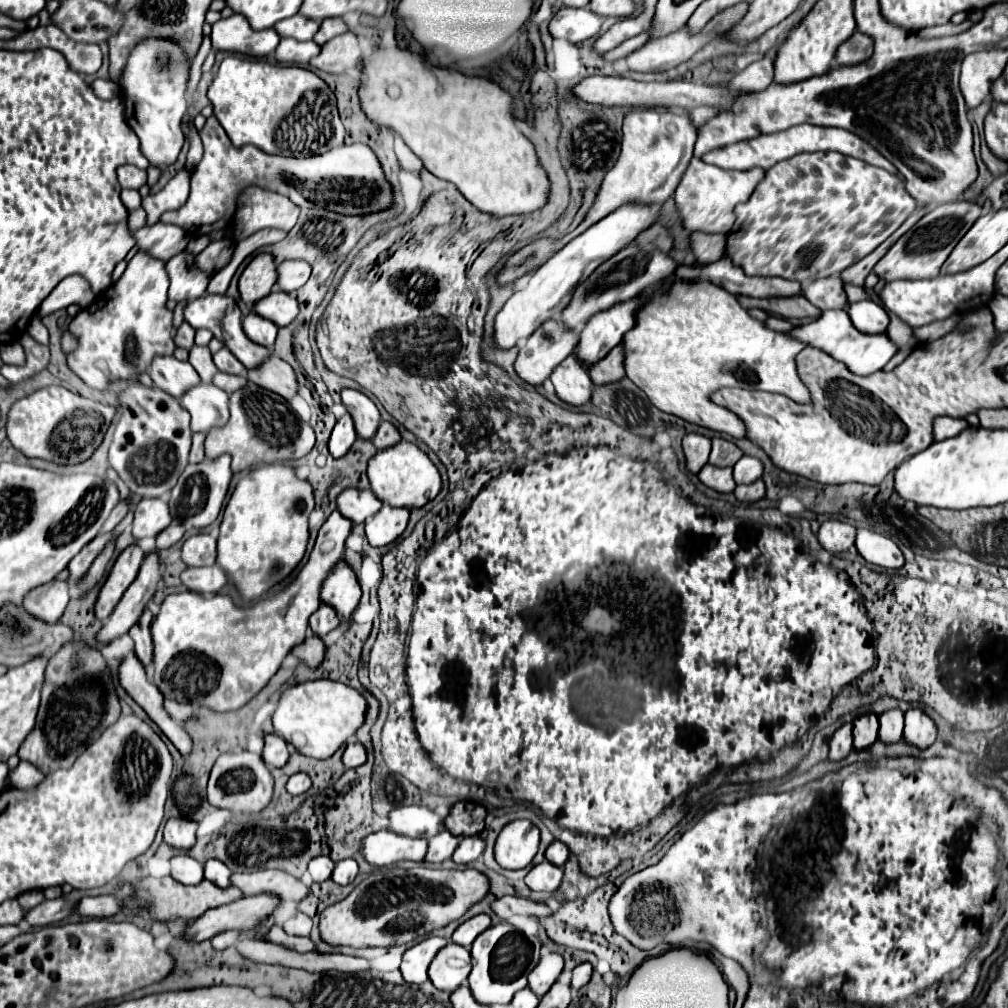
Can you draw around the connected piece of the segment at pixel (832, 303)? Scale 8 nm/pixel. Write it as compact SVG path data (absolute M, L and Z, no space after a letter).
M830 275L826 279L816 279L816 283L802 285L802 297L814 303L818 309L844 309L846 293L842 289L840 275Z

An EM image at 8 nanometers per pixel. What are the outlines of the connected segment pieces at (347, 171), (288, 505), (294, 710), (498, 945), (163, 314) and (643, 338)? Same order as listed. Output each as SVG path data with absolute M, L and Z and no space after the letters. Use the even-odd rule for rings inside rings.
M208 117L204 129L200 131L204 143L204 157L190 173L190 197L176 209L166 211L160 221L184 227L190 235L212 235L214 231L224 231L234 213L234 203L238 191L248 185L260 185L262 189L282 193L292 201L310 201L330 207L330 211L340 215L368 215L386 211L394 205L392 187L386 181L378 157L366 143L340 145L320 155L310 157L278 157L260 151L254 145L244 145L234 149L226 131L216 117ZM372 185L372 203L370 203Z
M284 463L256 465L238 481L224 509L216 563L234 581L244 601L258 599L296 569L306 551L308 515L312 511L312 485L296 477L296 471Z
M316 679L292 685L280 695L278 707L272 715L272 725L274 733L302 755L328 759L356 733L364 721L364 711L366 699L356 689L330 679Z
M498 923L486 929L472 943L472 971L468 975L470 991L478 1003L510 1003L512 997L528 987L528 973L538 965L540 941L538 937L528 937L510 923Z
M138 251L128 263L124 275L108 289L106 295L100 295L90 307L82 309L68 325L68 331L76 337L78 347L68 355L68 367L84 379L84 383L92 389L104 389L108 379L128 379L146 371L152 363L154 355L172 355L174 341L170 337L172 331L172 311L166 309L166 293L168 293L168 275L164 263L152 259L150 255Z
M676 281L668 287L666 293L658 295L658 297L650 297L650 303L646 303L646 307L642 307L638 311L638 317L636 317L636 325L634 329L630 329L626 335L624 335L624 363L626 363L626 375L650 397L650 401L660 409L660 411L666 411L666 413L672 413L676 417L682 417L684 421L690 421L690 423L696 423L696 425L702 425L702 427L708 427L708 429L714 429L714 431L720 431L720 433L728 433L732 437L746 437L746 425L738 419L738 415L734 415L730 409L726 407L720 407L712 401L712 395L722 389L722 387L742 387L742 389L762 389L762 391L770 391L770 393L782 393L790 399L794 399L796 403L810 403L810 391L808 387L802 383L802 379L798 379L798 371L796 371L796 361L794 357L806 347L806 343L794 339L792 335L788 333L780 333L780 331L772 331L768 329L762 321L754 319L744 307L738 305L736 297L726 293L722 287L714 287L712 283L682 283L682 281Z

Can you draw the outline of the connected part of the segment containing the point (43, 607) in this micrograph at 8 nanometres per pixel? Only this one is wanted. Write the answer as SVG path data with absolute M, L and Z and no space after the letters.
M54 579L42 587L36 587L34 591L28 591L24 597L24 609L46 623L56 623L64 615L68 601L70 585L66 581Z

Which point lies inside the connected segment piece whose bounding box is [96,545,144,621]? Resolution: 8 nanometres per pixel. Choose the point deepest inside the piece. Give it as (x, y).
(125, 569)

